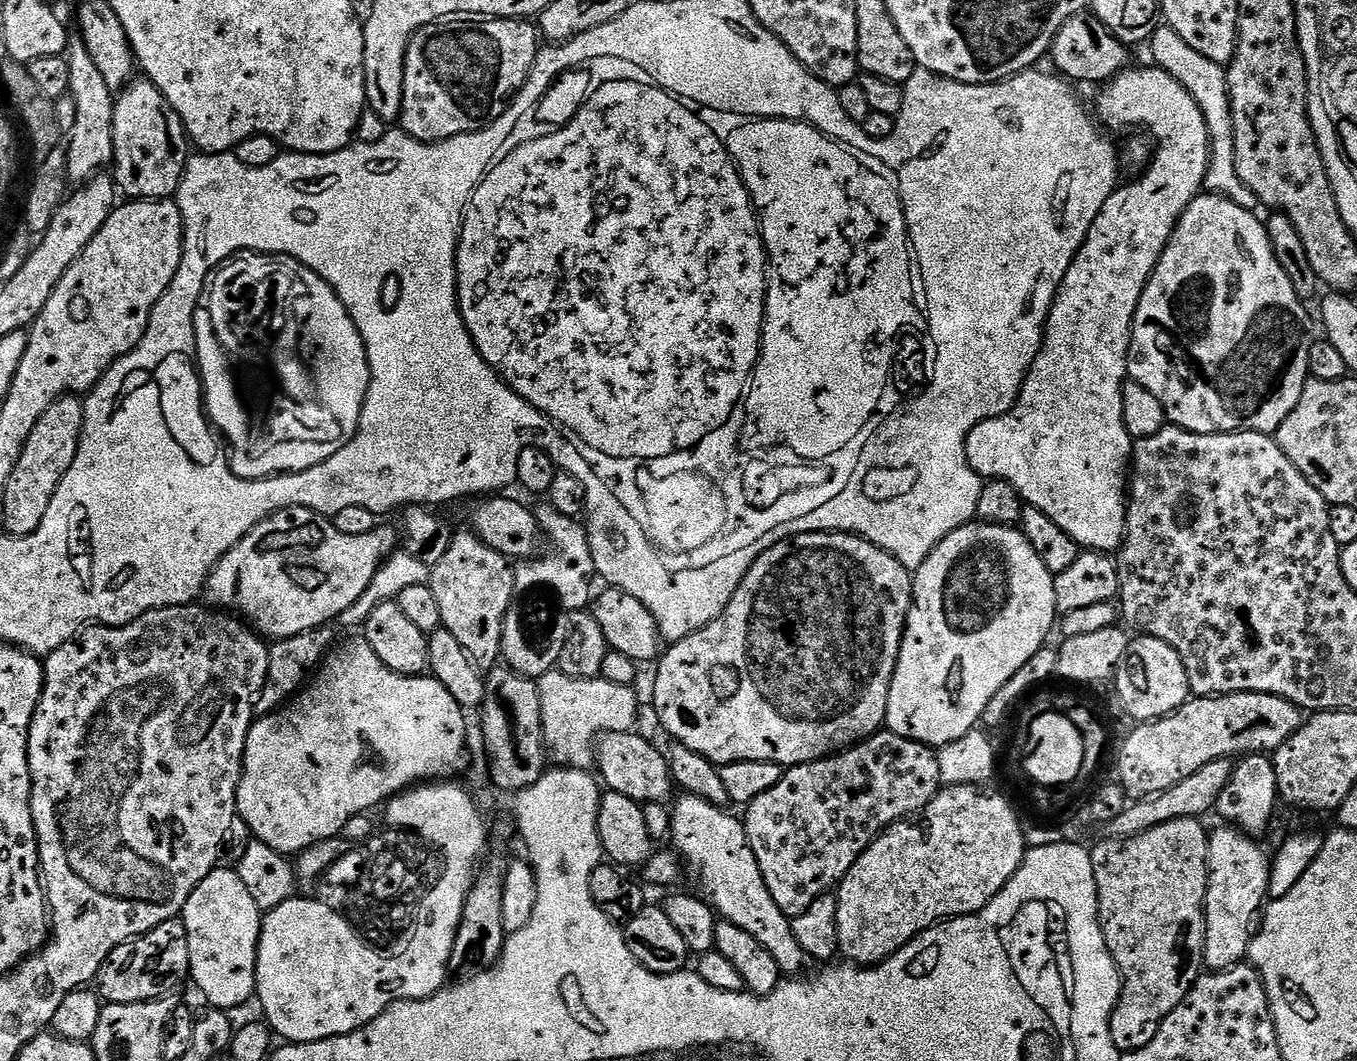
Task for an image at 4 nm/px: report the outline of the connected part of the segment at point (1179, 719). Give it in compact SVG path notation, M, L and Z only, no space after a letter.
M1232 692L1228 696L1201 696L1189 699L1171 716L1135 725L1136 729L1124 740L1120 748L1120 776L1118 783L1132 798L1153 796L1170 786L1178 786L1182 778L1190 778L1194 770L1202 770L1206 762L1239 758L1253 754L1271 754L1300 729L1302 710L1294 702L1274 694L1261 692Z

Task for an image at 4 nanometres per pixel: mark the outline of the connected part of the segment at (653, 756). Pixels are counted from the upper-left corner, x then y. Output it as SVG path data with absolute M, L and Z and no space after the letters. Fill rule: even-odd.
M612 730L599 737L594 748L594 764L597 769L600 767L599 779L605 785L608 783L611 791L626 794L626 798L638 800L641 805L664 804L667 796L674 792L667 755L636 730Z

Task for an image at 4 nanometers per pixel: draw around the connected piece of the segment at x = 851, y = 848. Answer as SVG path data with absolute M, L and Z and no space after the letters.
M881 730L867 740L860 741L859 744L853 744L852 747L844 749L843 752L837 752L831 756L825 756L822 760L815 760L809 764L794 764L785 771L784 777L778 782L778 786L770 786L766 794L758 794L754 802L746 806L748 812L742 816L744 832L750 842L750 850L754 850L754 858L758 862L758 870L762 870L762 878L766 882L766 890L770 890L770 898L778 905L778 910L787 916L801 916L806 910L810 910L811 904L818 898L829 895L846 878L850 866L858 862L858 858L868 849L874 841L881 836L884 831L894 824L907 821L915 814L923 813L925 806L936 796L942 787L940 771L938 770L937 749L928 747L927 744L902 738L898 734Z

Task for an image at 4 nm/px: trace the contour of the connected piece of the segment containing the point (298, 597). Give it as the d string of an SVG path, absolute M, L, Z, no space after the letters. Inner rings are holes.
M284 508L267 516L217 562L216 569L208 578L206 596L213 600L213 605L239 614L261 637L285 640L311 628L323 628L336 622L344 610L358 602L381 564L397 548L397 529L395 532L392 528L377 526L370 534L351 536L342 534L329 517L312 509Z

